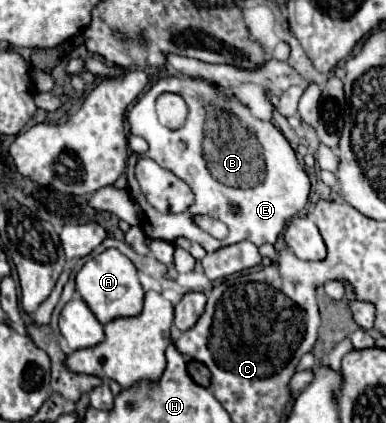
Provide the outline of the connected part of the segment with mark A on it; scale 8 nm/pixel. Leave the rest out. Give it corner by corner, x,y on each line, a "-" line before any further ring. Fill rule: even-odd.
109,248
89,258
85,266
79,270
75,284
77,284
77,294
87,302
87,306
91,308
91,312
101,324
107,324
109,320
117,320
117,318
139,316
143,310
145,292
141,288
137,268
125,254
121,254
115,248

